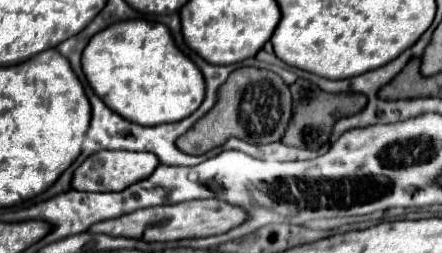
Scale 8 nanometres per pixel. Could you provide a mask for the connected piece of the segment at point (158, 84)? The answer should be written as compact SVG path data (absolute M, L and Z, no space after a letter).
M124 19L124 21L116 21L112 23L112 27L104 27L102 31L98 31L92 41L88 41L88 45L84 47L82 53L82 71L90 83L90 87L94 89L94 93L110 107L116 109L116 113L120 113L122 117L128 117L128 121L136 121L138 125L160 125L160 121L180 121L180 117L188 117L188 113L194 113L200 107L200 101L204 99L204 77L200 73L200 69L174 45L172 35L168 31L166 25L156 23L156 21L146 21L146 19Z

